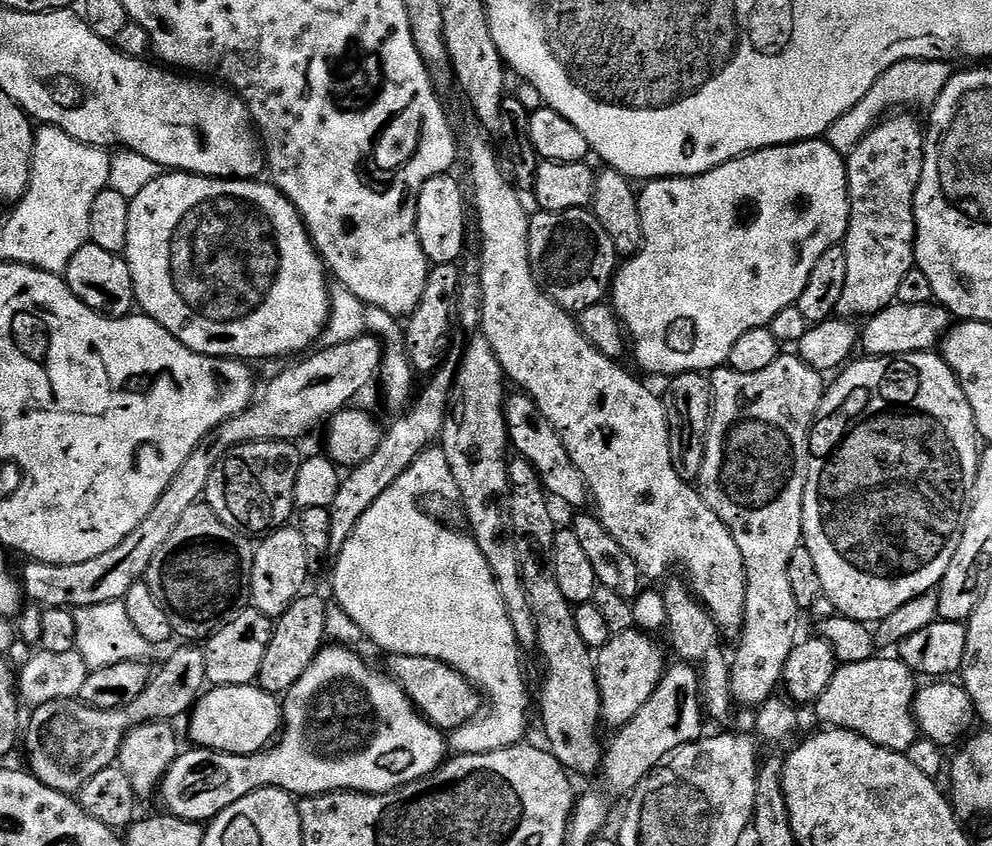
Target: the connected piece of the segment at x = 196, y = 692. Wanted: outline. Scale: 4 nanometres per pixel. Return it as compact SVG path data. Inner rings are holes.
M184 646L180 648L164 664L164 669L160 673L153 675L149 679L146 690L130 702L130 706L125 708L115 708L114 710L102 710L101 708L92 708L85 704L83 700L55 700L45 704L35 705L31 709L32 717L27 717L26 731L22 736L22 748L28 751L28 764L32 775L38 777L46 786L50 786L59 792L69 794L79 793L80 788L94 774L99 774L101 770L113 767L117 763L120 747L126 738L126 734L132 728L140 724L147 724L149 720L162 720L165 722L176 722L179 716L187 717L192 709L196 707L200 697L204 695L209 687L208 674L206 670L206 658L204 649L200 646Z

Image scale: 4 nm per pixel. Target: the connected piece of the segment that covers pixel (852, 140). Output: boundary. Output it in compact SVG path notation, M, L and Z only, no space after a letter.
M907 60L898 62L898 66L890 66L890 70L886 70L886 74L882 74L882 78L874 82L874 86L870 86L870 94L866 94L866 98L862 98L862 102L858 102L854 110L842 114L842 118L838 118L838 122L830 126L826 134L828 144L834 146L834 150L838 150L841 154L847 154L856 149L862 137L871 128L876 127L881 117L889 110L931 109L947 86L948 79L954 74L953 69L948 68L951 67L942 60Z

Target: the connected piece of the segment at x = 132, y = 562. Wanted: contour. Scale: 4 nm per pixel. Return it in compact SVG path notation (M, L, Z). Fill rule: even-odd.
M365 334L354 341L342 342L340 345L330 345L321 347L321 352L307 355L298 364L288 366L273 381L265 383L258 398L253 399L252 404L242 414L222 422L198 446L194 446L194 454L186 458L182 470L174 474L174 482L166 486L162 498L154 502L154 510L138 522L136 529L125 538L114 550L106 550L106 554L98 554L90 562L74 562L73 564L38 564L35 562L25 563L24 576L22 574L22 592L33 605L40 608L66 608L78 609L86 606L102 606L102 602L114 602L123 600L126 594L130 594L130 586L141 583L145 579L148 567L154 562L158 550L162 550L163 544L170 539L170 534L174 534L174 529L178 526L178 521L190 510L190 506L201 503L204 500L204 491L210 482L210 474L218 462L222 462L224 455L232 448L237 448L243 444L257 444L258 442L300 442L300 439L307 434L311 428L323 425L332 419L335 412L349 407L352 400L359 392L364 392L368 387L373 387L374 381L380 375L380 362L384 359L386 351L385 345L377 337Z

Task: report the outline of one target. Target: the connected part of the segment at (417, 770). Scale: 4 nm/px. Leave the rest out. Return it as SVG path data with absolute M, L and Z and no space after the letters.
M325 646L320 649L320 653L314 658L314 662L310 662L310 670L306 670L306 674L302 674L302 678L298 678L298 682L294 682L294 686L283 697L282 707L284 710L284 723L282 731L278 739L271 746L262 752L255 752L249 756L235 756L229 752L215 752L209 748L193 747L192 752L188 750L181 751L179 758L174 762L174 766L170 766L170 770L166 774L166 778L160 784L158 800L164 803L163 811L170 816L177 816L180 820L194 820L197 822L210 822L218 814L222 814L222 810L226 810L230 806L234 806L234 802L238 802L242 798L246 798L246 794L254 794L263 788L281 788L283 792L291 792L293 797L303 798L305 796L321 796L327 792L392 792L395 788L406 786L410 782L420 780L424 776L429 776L431 772L435 772L446 759L446 736L445 733L439 732L425 716L418 711L412 704L412 699L402 690L402 686L397 680L393 680L387 671L371 668L362 657L356 652L351 652L348 648L331 648Z

